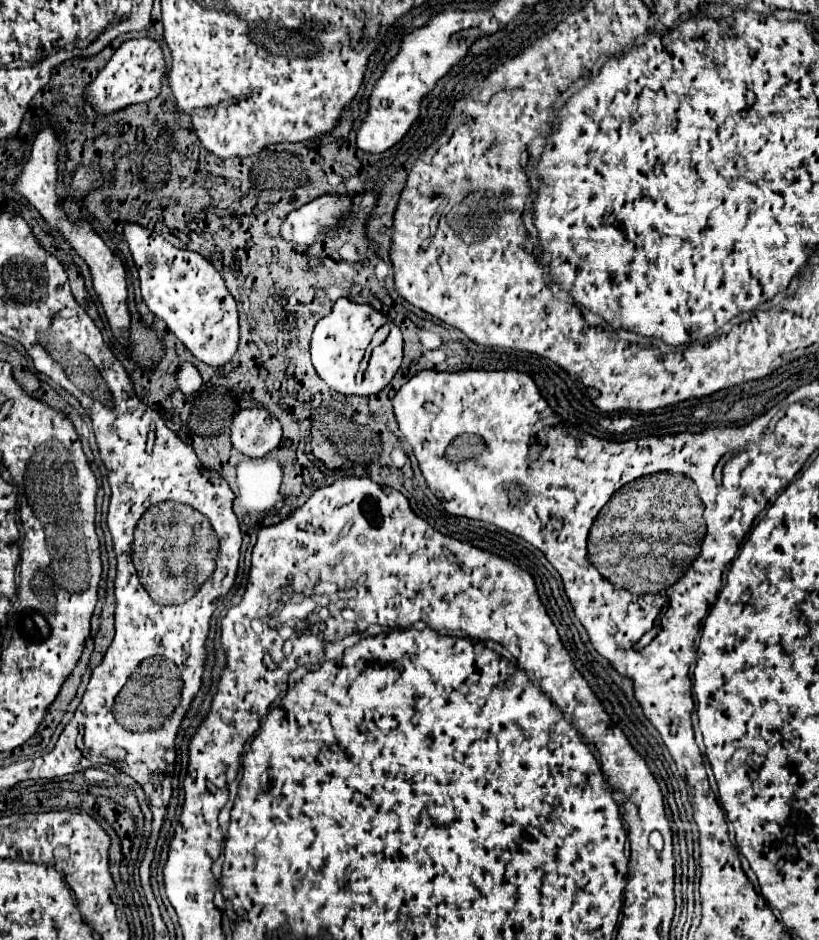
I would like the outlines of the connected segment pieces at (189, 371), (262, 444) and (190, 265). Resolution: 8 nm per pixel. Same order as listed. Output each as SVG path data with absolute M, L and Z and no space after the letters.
M183 363L179 367L176 379L177 383L179 383L179 388L186 396L191 396L191 393L195 393L201 387L201 375L199 375L199 371L191 363Z
M243 409L233 421L229 435L232 445L247 457L265 457L281 443L281 425L265 409Z
M125 223L125 239L141 279L141 295L147 307L169 325L169 331L203 363L221 367L231 361L239 343L239 319L235 299L225 287L219 271L205 257L167 243L155 231L137 223Z

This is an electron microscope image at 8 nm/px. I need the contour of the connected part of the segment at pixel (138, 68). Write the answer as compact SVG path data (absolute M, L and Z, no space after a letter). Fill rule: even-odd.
M139 37L139 39L129 39L125 41L107 67L97 75L93 85L85 91L87 101L93 105L95 115L103 117L107 113L119 111L131 103L143 103L143 101L153 101L161 93L161 79L167 73L167 63L161 51L161 45L151 39L151 37Z

